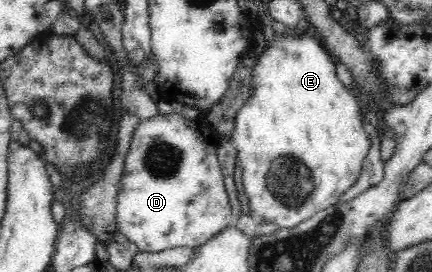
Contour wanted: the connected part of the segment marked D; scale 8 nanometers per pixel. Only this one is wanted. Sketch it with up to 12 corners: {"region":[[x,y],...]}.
{"region":[[155,113],[135,128],[116,228],[139,251],[233,224],[220,136]]}

